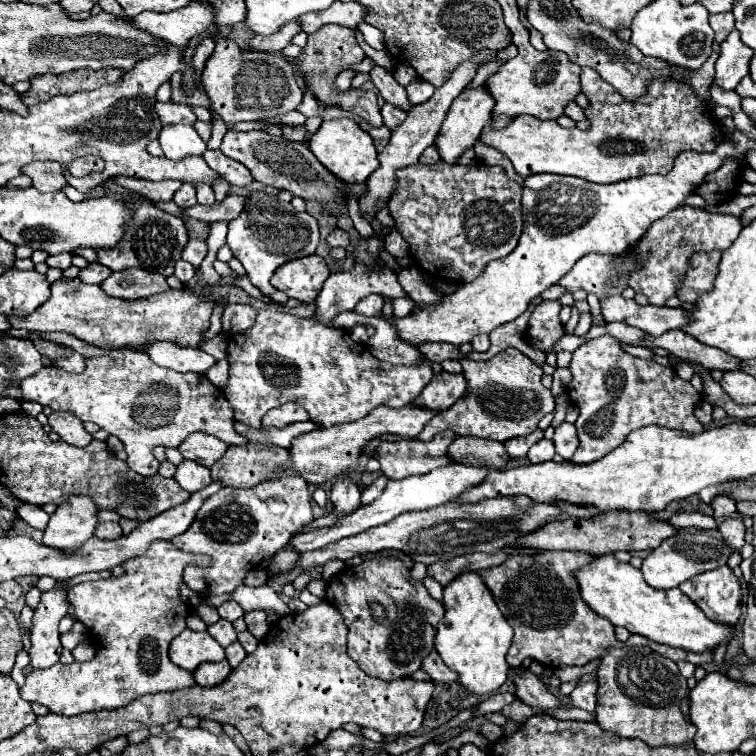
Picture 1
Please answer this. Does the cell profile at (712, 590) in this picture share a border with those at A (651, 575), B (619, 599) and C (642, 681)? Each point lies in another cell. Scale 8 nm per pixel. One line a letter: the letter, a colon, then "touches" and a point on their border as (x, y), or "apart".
A: touches (701, 573)
B: touches (701, 609)
C: apart

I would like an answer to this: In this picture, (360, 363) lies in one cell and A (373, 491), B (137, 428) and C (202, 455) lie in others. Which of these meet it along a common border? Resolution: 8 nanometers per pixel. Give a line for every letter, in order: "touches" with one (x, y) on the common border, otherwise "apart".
A: apart
B: touches (229, 405)
C: apart

